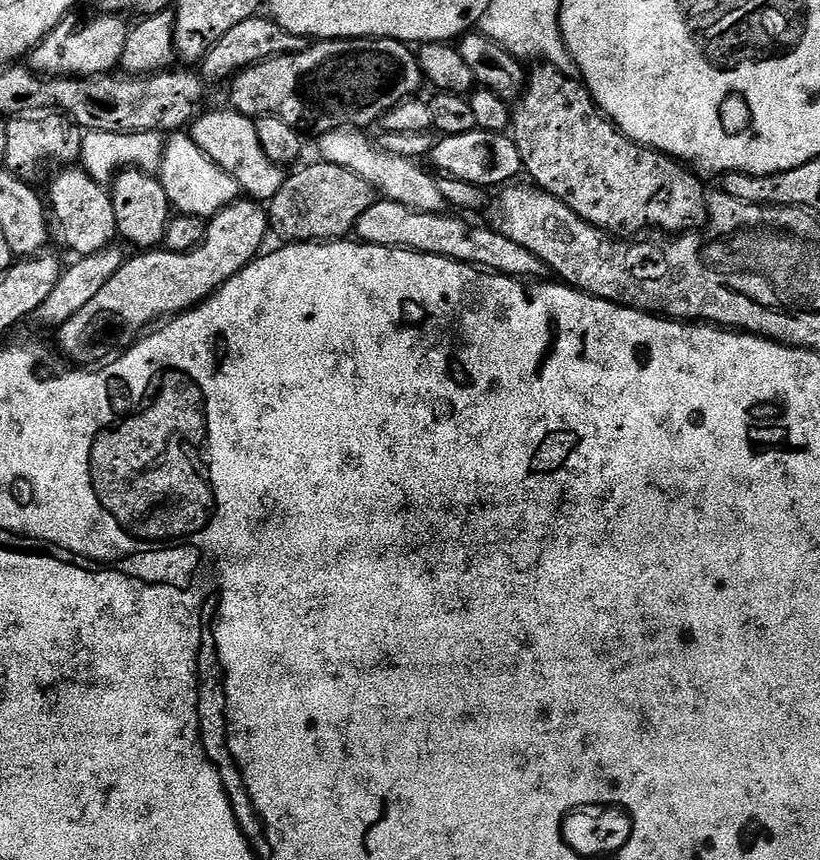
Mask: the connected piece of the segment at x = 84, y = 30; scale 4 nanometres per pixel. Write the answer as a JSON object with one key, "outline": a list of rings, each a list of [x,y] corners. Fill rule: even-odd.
{"outline":[[[96,14],[93,20],[72,20],[65,18],[60,24],[54,26],[46,38],[32,49],[27,57],[26,64],[31,71],[44,78],[87,78],[89,76],[102,76],[111,73],[119,65],[122,46],[126,46],[129,25],[123,24],[114,14]]]}

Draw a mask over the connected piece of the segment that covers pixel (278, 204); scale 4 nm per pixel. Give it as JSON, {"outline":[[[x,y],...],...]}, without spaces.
{"outline":[[[315,162],[289,175],[266,208],[266,220],[296,242],[343,240],[355,229],[356,222],[374,202],[374,189],[351,168]]]}

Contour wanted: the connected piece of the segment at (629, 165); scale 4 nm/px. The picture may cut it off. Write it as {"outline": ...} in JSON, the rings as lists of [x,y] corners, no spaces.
{"outline":[[[544,62],[544,63],[541,63],[541,65],[542,65],[541,68],[536,68],[533,70],[532,73],[529,74],[528,81],[526,81],[525,84],[523,81],[522,91],[519,93],[518,99],[515,101],[515,104],[514,104],[514,107],[516,107],[516,109],[514,109],[513,112],[511,109],[511,112],[510,112],[510,120],[511,120],[511,116],[512,116],[512,129],[510,129],[510,135],[511,135],[512,141],[514,141],[516,144],[516,149],[518,150],[518,154],[520,155],[520,166],[521,166],[523,175],[525,177],[528,175],[529,178],[532,179],[529,181],[531,181],[531,183],[533,185],[535,185],[535,187],[539,188],[540,191],[549,192],[554,198],[558,198],[561,201],[561,203],[563,203],[565,205],[565,207],[568,208],[568,211],[575,212],[576,215],[581,220],[584,221],[584,223],[592,225],[592,227],[595,228],[598,232],[605,233],[609,237],[612,237],[612,238],[636,238],[636,237],[639,237],[641,235],[641,233],[639,234],[639,232],[642,231],[643,228],[647,226],[647,224],[649,224],[649,226],[652,228],[661,228],[661,230],[664,231],[661,233],[664,233],[664,234],[679,234],[679,233],[685,231],[685,229],[687,229],[689,227],[689,224],[688,224],[688,192],[696,192],[699,190],[701,177],[699,175],[693,174],[691,171],[689,171],[689,169],[687,167],[685,167],[685,165],[673,160],[671,157],[666,156],[660,152],[654,152],[650,148],[641,148],[639,144],[633,144],[632,141],[628,140],[625,136],[620,135],[619,131],[617,131],[617,129],[615,127],[610,126],[609,121],[607,119],[605,119],[605,117],[603,115],[601,115],[601,113],[598,111],[596,105],[593,104],[593,102],[592,102],[592,97],[589,96],[589,94],[588,94],[588,89],[585,88],[581,84],[581,81],[579,79],[573,78],[573,80],[571,80],[570,77],[563,76],[563,74],[560,73],[558,69],[552,68],[552,67],[556,67],[556,66],[553,66],[551,63]]]}

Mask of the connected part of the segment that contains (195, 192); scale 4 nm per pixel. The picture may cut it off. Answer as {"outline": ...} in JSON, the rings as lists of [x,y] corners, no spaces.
{"outline":[[[186,134],[173,135],[165,143],[164,155],[158,165],[158,179],[169,205],[181,216],[211,218],[233,203],[238,192],[235,180],[209,160]]]}

